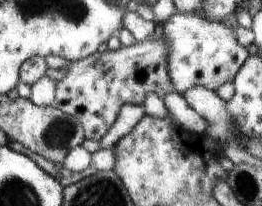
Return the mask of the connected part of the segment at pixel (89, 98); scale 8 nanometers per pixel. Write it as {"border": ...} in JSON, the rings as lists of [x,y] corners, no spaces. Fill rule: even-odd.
{"border":[[[152,38],[131,47],[120,47],[117,51],[96,51],[88,58],[70,61],[65,68],[68,75],[57,82],[54,106],[78,119],[86,139],[99,141],[126,103],[142,105],[148,92],[162,98],[166,91],[176,91],[167,73],[167,50],[164,38]]]}

